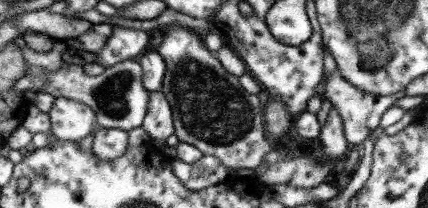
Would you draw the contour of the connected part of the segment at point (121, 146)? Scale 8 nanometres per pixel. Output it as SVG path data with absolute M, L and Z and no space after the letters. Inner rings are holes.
M97 127L94 135L92 151L97 160L115 160L127 152L127 131Z

